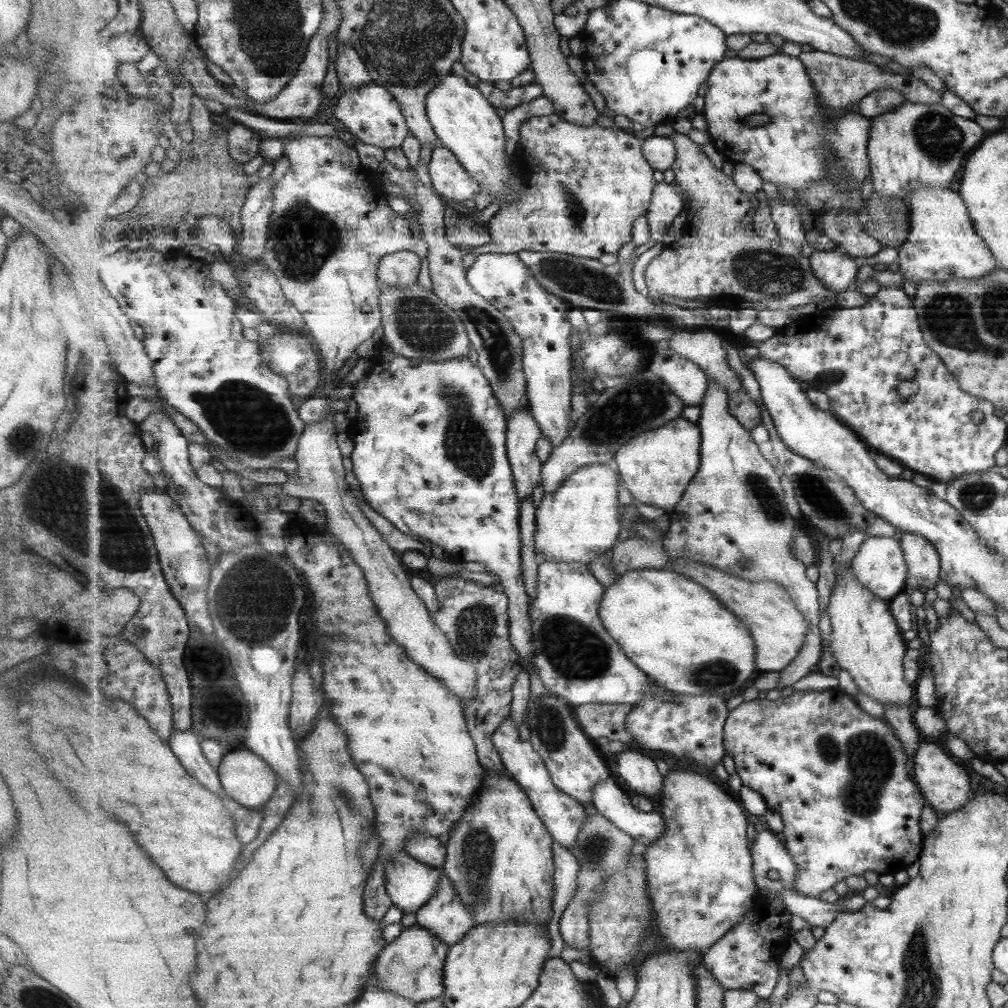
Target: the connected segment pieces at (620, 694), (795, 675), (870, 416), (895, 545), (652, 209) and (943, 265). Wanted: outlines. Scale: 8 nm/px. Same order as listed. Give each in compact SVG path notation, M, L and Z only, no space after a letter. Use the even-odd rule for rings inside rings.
M545 560L540 564L538 568L538 597L536 602L532 603L529 616L533 620L533 632L534 639L533 644L536 648L536 662L535 670L537 670L538 676L541 678L545 688L554 692L561 699L564 699L573 708L576 708L585 704L635 704L641 697L645 695L655 695L658 699L667 699L668 701L674 701L675 692L667 691L660 685L654 686L655 681L651 681L651 678L646 672L643 672L641 668L635 664L628 654L624 651L622 646L619 646L617 640L612 637L612 634L608 631L608 628L604 625L604 620L599 616L601 611L601 605L606 593L606 588L603 586L597 577L591 573L590 568L585 563L578 563L577 561L550 561Z
M711 381L708 394L701 406L698 422L702 432L700 472L697 472L696 478L689 483L681 502L673 510L673 514L671 514L673 522L668 524L662 543L670 558L684 556L695 563L704 563L713 568L719 568L723 572L734 574L743 580L759 583L771 581L785 587L796 602L801 614L810 624L810 632L808 632L808 638L806 638L800 654L779 673L780 679L776 688L793 687L797 681L809 676L822 659L823 639L818 626L821 618L820 592L818 584L807 578L807 565L798 559L794 551L794 540L796 540L800 525L797 523L797 519L787 512L781 476L777 474L775 466L761 454L749 429L745 428L737 417L729 413L729 397L724 386Z
M882 287L881 292L868 297L865 305L852 308L834 307L831 309L823 309L812 316L802 319L800 323L790 322L782 331L777 331L772 339L754 343L752 349L759 354L761 359L773 360L775 363L783 365L783 367L791 373L791 376L795 377L795 379L802 384L805 384L807 388L815 388L828 394L833 404L833 414L835 416L855 430L862 440L873 449L874 453L883 453L891 457L899 462L903 468L909 468L909 470L913 470L913 472L927 477L931 482L941 484L955 482L957 478L967 476L967 474L971 474L971 472L993 470L993 466L995 466L993 454L995 454L995 452L999 450L999 446L1003 446L1003 442L1005 442L1005 423L1007 422L1003 422L1003 418L999 420L997 416L993 416L993 408L991 408L989 401L981 400L981 398L977 399L975 396L969 396L969 393L961 390L957 381L953 380L951 372L947 370L947 366L941 362L941 358L938 358L935 352L932 352L925 345L913 307L903 290L897 287ZM899 382L910 382L912 384L911 396L901 398L901 396L897 394ZM973 412L979 412L979 414L981 414L981 421L977 422L977 424L971 422L971 414L973 414Z
M871 536L852 562L852 571L875 596L890 601L905 584L904 553L897 536Z
M659 180L655 185L652 203L646 212L652 240L662 242L675 218L685 211L685 200L673 183Z
M920 186L912 190L906 196L908 204L908 221L910 231L907 240L898 248L898 272L903 279L913 282L916 287L925 280L931 282L945 282L947 280L957 280L958 278L981 278L997 269L997 260L987 250L979 234L973 232L971 217L967 214L963 206L963 200L955 189L932 188L932 186Z

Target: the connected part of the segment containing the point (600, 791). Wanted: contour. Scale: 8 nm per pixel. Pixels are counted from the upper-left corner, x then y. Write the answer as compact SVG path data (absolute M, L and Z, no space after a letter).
M613 778L596 786L593 804L602 816L633 837L642 849L657 843L665 833L665 820L661 813L643 813Z

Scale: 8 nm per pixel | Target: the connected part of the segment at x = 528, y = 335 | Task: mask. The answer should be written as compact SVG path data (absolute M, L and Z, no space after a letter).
M518 254L479 255L467 272L468 281L477 294L501 310L521 336L531 413L541 427L542 436L546 436L553 446L561 446L572 431L574 352L569 347L571 324L565 319L571 305L549 292Z

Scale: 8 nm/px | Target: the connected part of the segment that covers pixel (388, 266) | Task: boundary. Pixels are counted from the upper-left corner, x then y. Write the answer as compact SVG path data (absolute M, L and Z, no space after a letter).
M408 250L384 256L378 268L382 284L395 288L416 286L419 274L421 274L421 258Z

